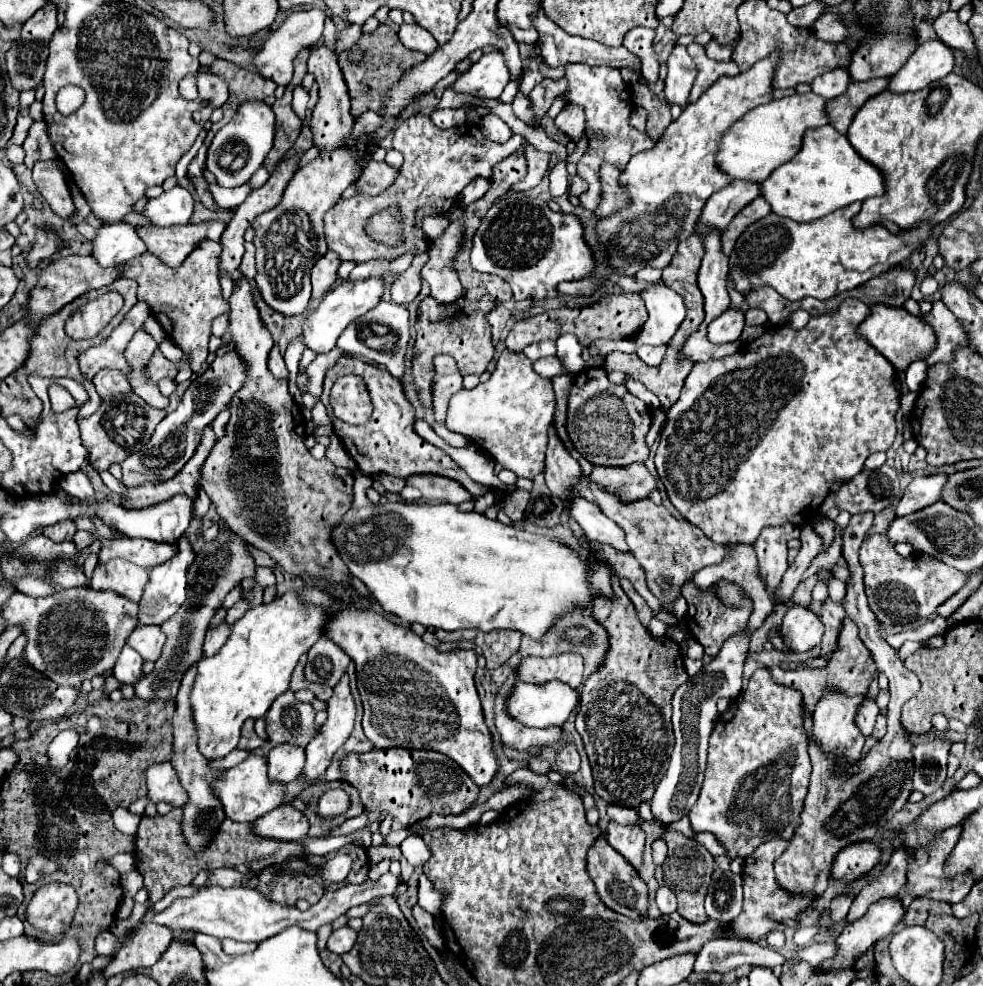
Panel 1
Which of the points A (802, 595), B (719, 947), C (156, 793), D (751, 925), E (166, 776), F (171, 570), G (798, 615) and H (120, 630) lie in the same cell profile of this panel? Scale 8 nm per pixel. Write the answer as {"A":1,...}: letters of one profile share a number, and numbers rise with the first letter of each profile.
{"A":1,"B":2,"C":3,"D":4,"E":3,"F":5,"G":6,"H":7}

